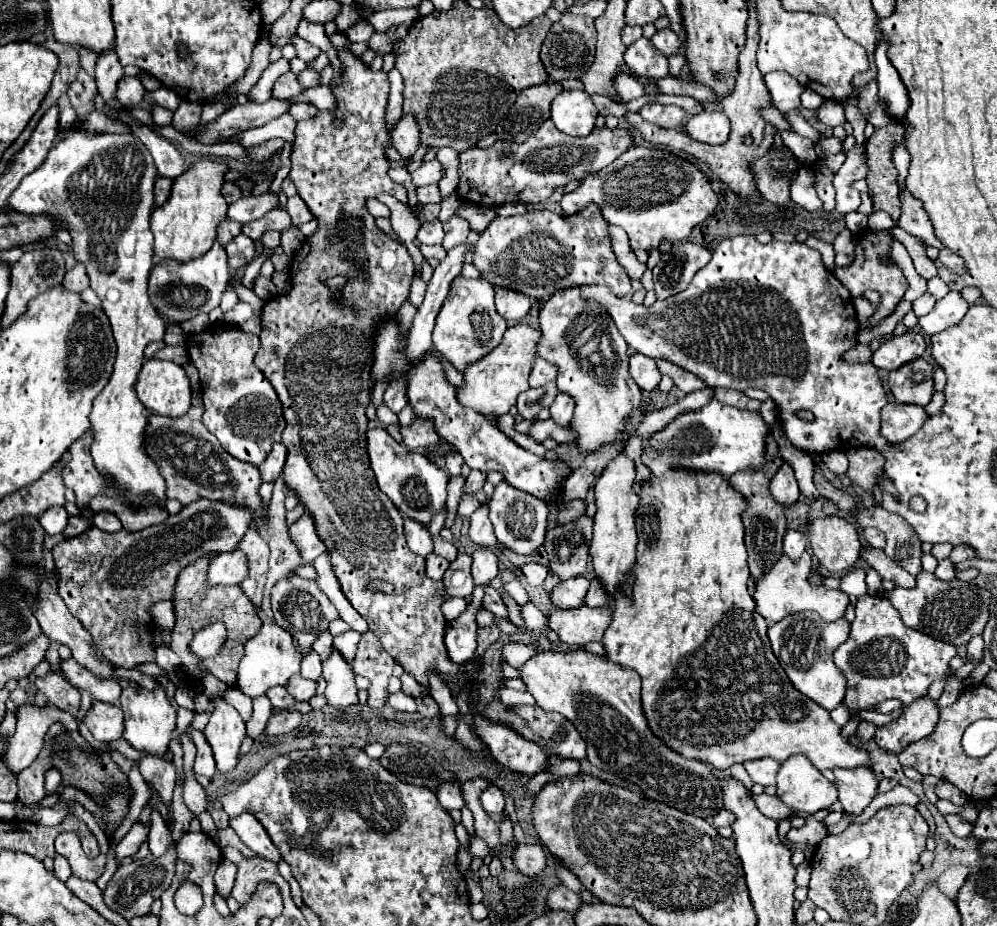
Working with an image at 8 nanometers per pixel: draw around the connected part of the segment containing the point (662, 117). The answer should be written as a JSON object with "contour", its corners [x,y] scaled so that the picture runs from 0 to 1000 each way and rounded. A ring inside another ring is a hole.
{"contour":[[[655,111],[655,113],[647,113],[643,120],[641,120],[641,124],[647,129],[647,131],[651,131],[651,133],[655,133],[655,135],[659,135],[659,137],[667,137],[667,139],[679,139],[681,135],[685,135],[687,133],[687,129],[689,129],[689,122],[687,122],[687,118],[683,118],[683,116],[679,116],[679,113],[659,113],[659,111]]]}

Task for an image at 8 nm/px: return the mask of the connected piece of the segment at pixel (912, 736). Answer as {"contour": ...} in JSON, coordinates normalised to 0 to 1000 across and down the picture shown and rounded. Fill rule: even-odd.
{"contour":[[[924,753],[912,763],[906,763],[904,776],[894,783],[886,783],[878,792],[878,802],[896,815],[902,815],[912,802],[924,800],[934,794],[942,779],[942,763],[932,755]]]}

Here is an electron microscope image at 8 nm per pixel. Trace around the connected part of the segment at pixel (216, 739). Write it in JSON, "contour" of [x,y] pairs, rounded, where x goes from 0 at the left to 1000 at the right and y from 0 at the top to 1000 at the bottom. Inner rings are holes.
{"contour":[[[214,753],[212,757],[216,768],[204,792],[214,809],[218,833],[232,835],[240,826],[240,807],[246,796],[246,779],[222,753]]]}

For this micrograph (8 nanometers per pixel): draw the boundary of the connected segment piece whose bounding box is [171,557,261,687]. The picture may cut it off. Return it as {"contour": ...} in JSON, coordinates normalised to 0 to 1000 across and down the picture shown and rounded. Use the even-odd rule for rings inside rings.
{"contour":[[[212,602],[198,604],[190,612],[186,612],[182,617],[182,621],[178,623],[178,632],[176,632],[176,638],[174,638],[174,658],[176,658],[176,664],[178,664],[178,677],[174,677],[172,703],[176,703],[182,710],[182,725],[194,740],[198,735],[202,735],[202,731],[204,731],[202,725],[208,722],[220,735],[228,738],[230,742],[236,742],[238,720],[240,720],[240,714],[244,710],[244,694],[260,681],[262,668],[258,664],[256,653],[242,638],[242,634],[210,634],[208,632],[210,604]],[[216,671],[226,673],[228,692],[224,694],[224,699],[222,699],[220,707],[216,707],[216,712],[206,712],[206,716],[202,716],[202,712],[198,712],[198,707],[194,707],[194,703],[190,703],[190,690],[194,690],[194,686],[202,677],[216,673]]]}

